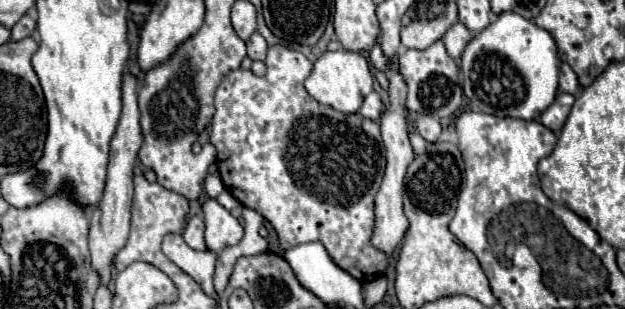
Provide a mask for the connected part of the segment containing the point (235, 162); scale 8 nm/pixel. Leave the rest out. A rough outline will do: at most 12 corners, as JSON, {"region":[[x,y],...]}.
{"region":[[271,46],[229,72],[209,140],[283,250],[319,240],[359,282],[385,168],[379,124],[313,100]]}

